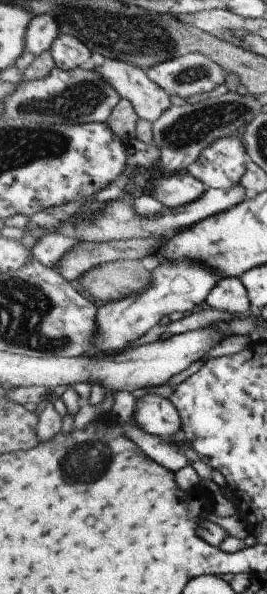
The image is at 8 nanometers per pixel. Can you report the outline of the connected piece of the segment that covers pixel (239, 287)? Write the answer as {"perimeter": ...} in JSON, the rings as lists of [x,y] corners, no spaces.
{"perimeter":[[[239,277],[221,278],[206,303],[212,309],[233,314],[247,314],[250,311],[250,296]]]}

